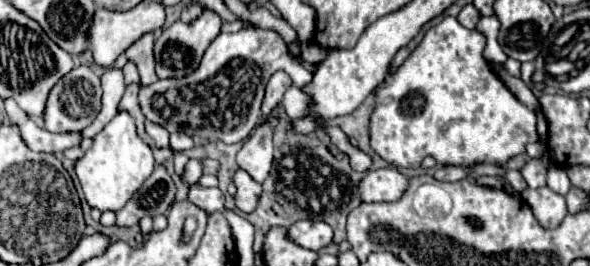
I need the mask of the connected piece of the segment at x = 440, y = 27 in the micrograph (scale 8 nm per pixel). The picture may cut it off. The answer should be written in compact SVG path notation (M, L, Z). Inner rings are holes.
M445 16L439 24L431 26L425 32L423 40L417 44L417 48L409 54L409 58L393 74L387 74L385 80L375 88L375 110L371 114L371 148L373 148L373 152L379 154L385 162L389 162L393 166L399 166L399 168L419 168L419 164L421 164L421 160L425 156L433 156L439 164L445 164L445 166L451 166L451 164L453 166L471 166L471 164L495 164L495 166L503 166L509 158L513 158L517 154L523 154L527 144L537 142L539 134L537 134L537 116L535 116L535 112L529 110L525 104L521 104L515 98L515 94L505 86L505 82L493 70L493 66L483 58L483 48L485 48L485 36L477 28L469 30L469 28L461 26L455 16ZM449 120L457 120L457 124L451 124L443 132L443 126Z

